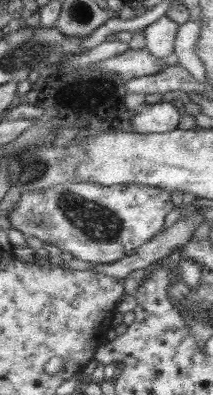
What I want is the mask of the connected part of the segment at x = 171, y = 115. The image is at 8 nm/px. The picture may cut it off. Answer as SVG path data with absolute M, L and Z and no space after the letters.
M169 102L146 104L131 117L131 129L136 133L167 133L177 128L179 111Z

